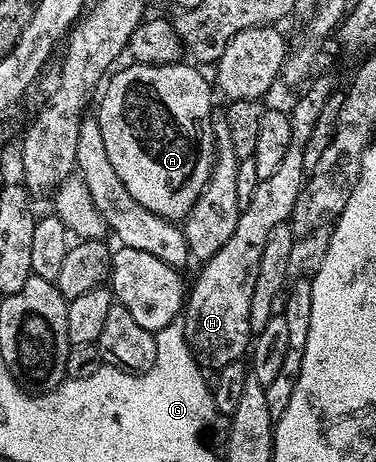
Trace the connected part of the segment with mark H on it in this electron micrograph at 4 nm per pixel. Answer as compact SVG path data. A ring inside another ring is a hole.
M322 74L311 84L310 91L288 110L290 142L286 145L280 164L259 181L256 192L252 192L252 200L248 200L248 204L241 207L236 220L236 232L232 232L232 237L225 242L224 248L220 248L220 252L216 252L216 256L201 263L202 271L199 272L194 286L192 282L189 287L184 303L186 342L190 345L190 352L199 367L207 371L216 372L224 368L224 364L239 361L251 345L252 288L256 288L260 256L264 253L264 244L268 244L268 235L271 234L272 228L276 228L276 224L281 222L289 222L292 208L302 194L308 177L307 171L304 170L304 144L308 144L312 128L316 128L320 108L335 90L333 80Z

